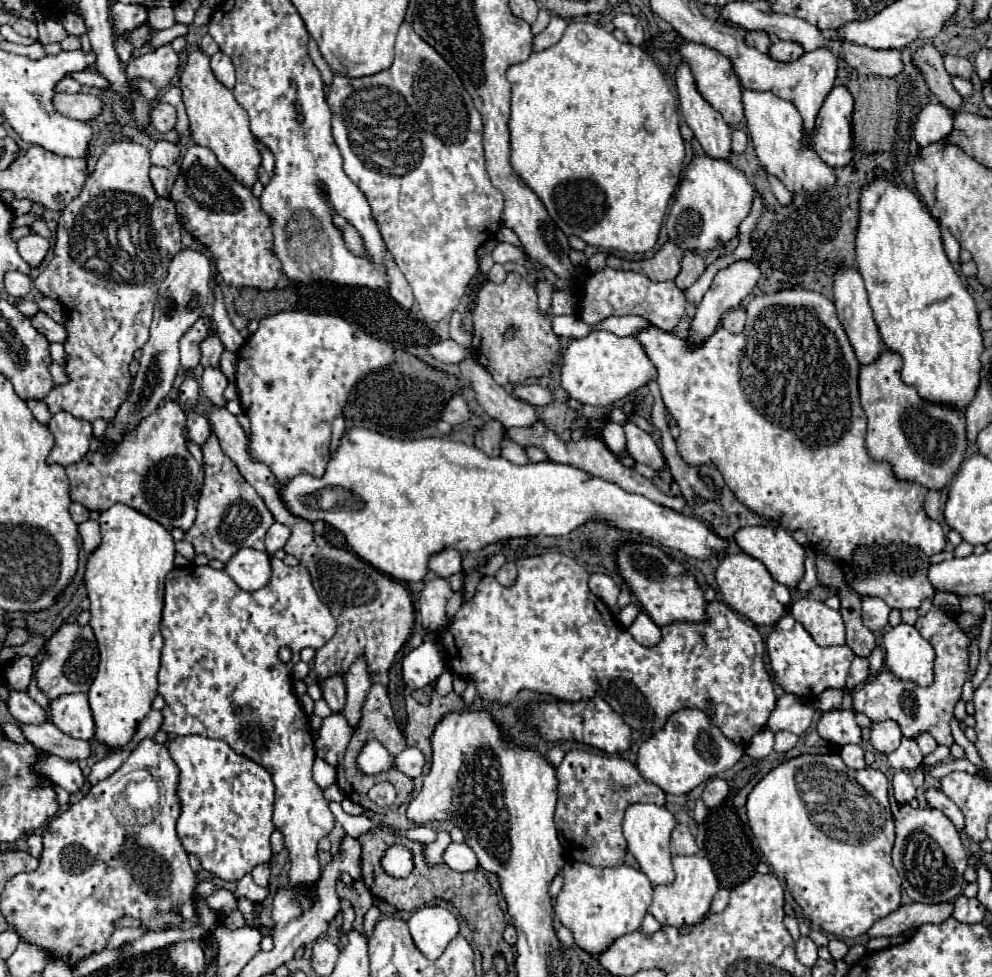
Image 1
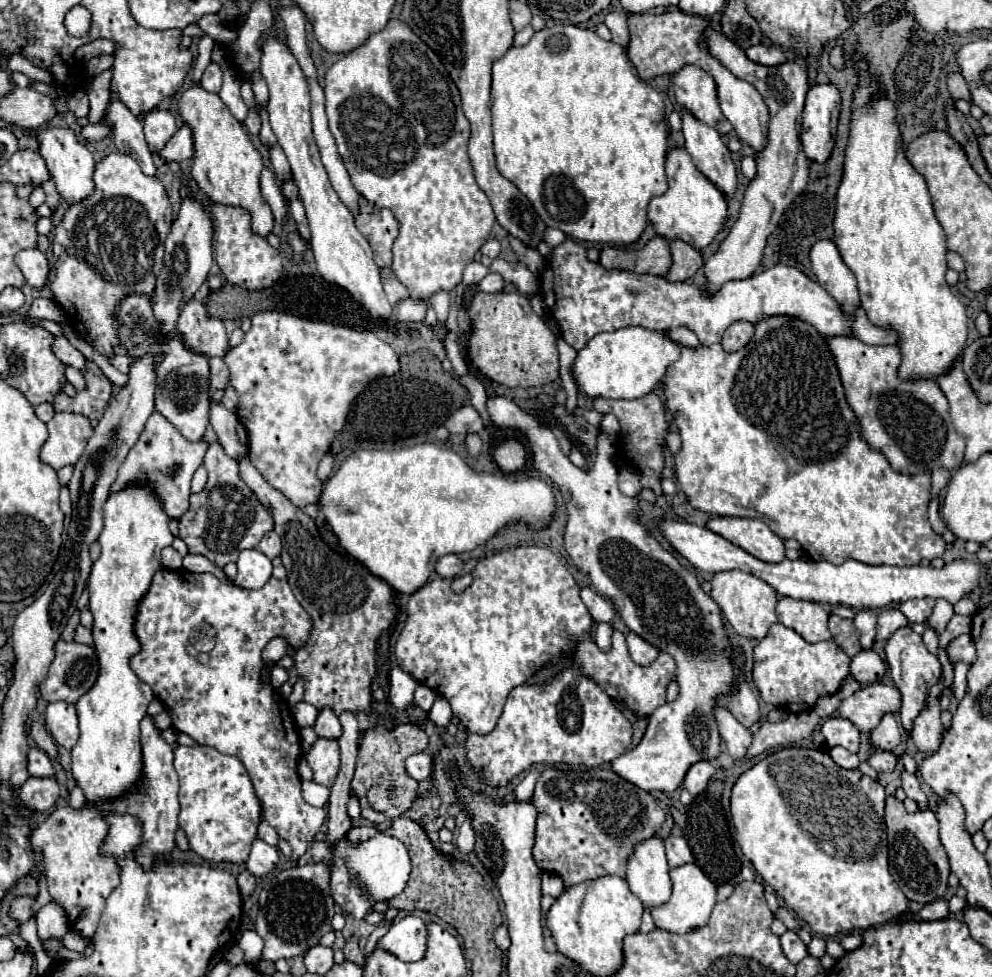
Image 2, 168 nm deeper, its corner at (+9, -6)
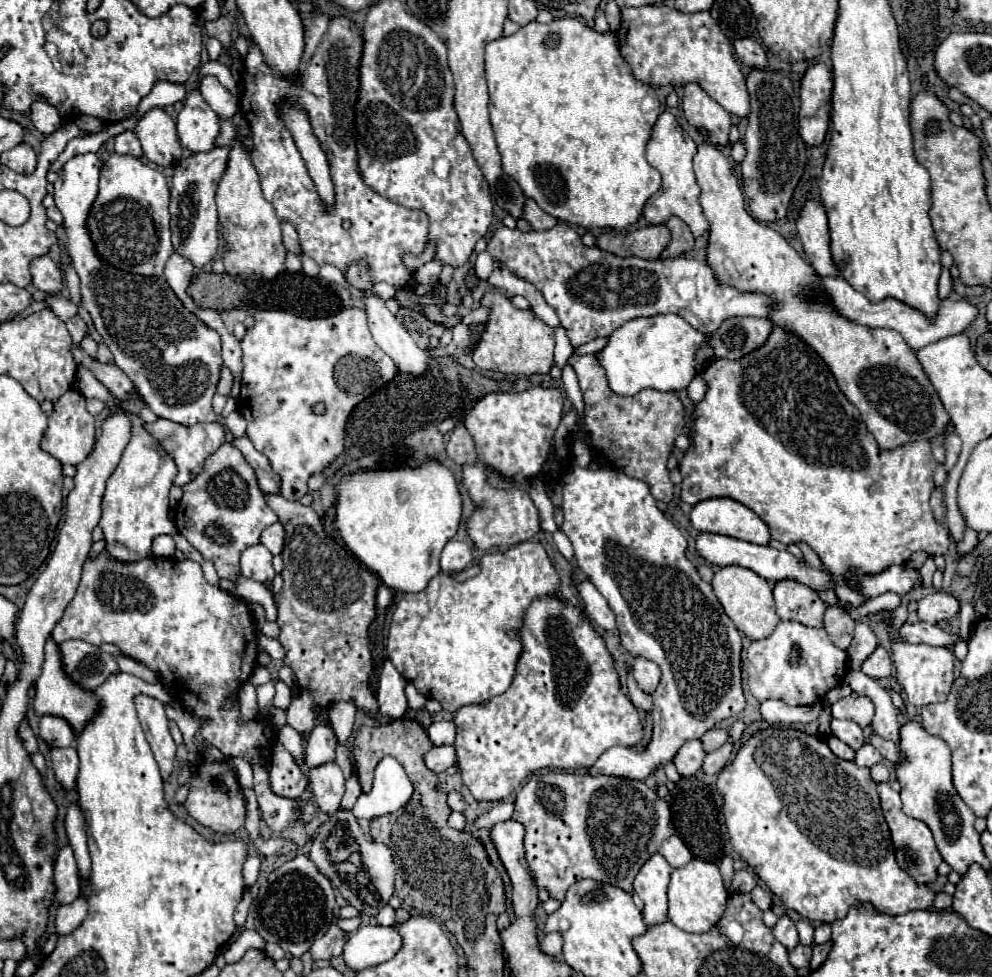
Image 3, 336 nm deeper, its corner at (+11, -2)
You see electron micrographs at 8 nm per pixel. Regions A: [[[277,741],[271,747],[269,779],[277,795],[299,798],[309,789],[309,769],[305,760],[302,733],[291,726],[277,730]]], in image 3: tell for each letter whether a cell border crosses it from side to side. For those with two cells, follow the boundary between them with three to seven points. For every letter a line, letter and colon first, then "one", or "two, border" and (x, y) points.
A: two, border (277, 741), (293, 757), (307, 776)

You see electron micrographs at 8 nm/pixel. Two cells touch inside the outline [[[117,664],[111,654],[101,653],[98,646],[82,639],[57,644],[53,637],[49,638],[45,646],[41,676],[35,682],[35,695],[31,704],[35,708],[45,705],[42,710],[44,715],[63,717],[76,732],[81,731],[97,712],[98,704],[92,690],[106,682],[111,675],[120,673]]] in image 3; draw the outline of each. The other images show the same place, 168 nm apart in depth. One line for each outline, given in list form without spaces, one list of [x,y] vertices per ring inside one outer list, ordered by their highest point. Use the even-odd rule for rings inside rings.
[[[53,637],[47,640],[41,676],[35,682],[34,688],[35,695],[31,699],[31,704],[35,708],[39,708],[38,705],[45,705],[45,709],[42,710],[44,715],[63,717],[71,723],[76,732],[81,731],[97,712],[98,704],[92,690],[85,691],[79,685],[73,683],[64,673],[59,647]]]
[[[73,639],[58,644],[64,673],[85,691],[95,690],[111,675],[120,673],[118,663],[98,646],[82,639]]]

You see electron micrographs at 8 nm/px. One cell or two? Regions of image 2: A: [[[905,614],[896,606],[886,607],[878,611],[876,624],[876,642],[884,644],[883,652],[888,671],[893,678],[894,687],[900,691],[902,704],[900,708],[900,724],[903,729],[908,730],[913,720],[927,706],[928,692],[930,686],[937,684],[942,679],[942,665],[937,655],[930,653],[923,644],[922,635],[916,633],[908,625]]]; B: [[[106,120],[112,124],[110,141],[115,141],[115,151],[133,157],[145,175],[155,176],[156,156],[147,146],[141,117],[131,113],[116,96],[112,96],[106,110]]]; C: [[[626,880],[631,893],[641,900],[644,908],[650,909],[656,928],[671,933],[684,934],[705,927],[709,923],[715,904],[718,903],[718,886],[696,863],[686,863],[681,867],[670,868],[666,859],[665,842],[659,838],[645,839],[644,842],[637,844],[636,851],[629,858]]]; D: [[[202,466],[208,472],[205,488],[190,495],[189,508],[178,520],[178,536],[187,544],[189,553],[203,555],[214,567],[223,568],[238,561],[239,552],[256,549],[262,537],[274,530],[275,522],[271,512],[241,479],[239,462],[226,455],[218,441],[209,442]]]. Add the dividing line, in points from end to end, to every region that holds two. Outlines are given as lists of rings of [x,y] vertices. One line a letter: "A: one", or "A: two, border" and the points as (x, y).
A: two, border (907, 626), (899, 627), (883, 643)
B: one
C: two, border (670, 868), (671, 894), (665, 902), (654, 906), (650, 910)
D: one

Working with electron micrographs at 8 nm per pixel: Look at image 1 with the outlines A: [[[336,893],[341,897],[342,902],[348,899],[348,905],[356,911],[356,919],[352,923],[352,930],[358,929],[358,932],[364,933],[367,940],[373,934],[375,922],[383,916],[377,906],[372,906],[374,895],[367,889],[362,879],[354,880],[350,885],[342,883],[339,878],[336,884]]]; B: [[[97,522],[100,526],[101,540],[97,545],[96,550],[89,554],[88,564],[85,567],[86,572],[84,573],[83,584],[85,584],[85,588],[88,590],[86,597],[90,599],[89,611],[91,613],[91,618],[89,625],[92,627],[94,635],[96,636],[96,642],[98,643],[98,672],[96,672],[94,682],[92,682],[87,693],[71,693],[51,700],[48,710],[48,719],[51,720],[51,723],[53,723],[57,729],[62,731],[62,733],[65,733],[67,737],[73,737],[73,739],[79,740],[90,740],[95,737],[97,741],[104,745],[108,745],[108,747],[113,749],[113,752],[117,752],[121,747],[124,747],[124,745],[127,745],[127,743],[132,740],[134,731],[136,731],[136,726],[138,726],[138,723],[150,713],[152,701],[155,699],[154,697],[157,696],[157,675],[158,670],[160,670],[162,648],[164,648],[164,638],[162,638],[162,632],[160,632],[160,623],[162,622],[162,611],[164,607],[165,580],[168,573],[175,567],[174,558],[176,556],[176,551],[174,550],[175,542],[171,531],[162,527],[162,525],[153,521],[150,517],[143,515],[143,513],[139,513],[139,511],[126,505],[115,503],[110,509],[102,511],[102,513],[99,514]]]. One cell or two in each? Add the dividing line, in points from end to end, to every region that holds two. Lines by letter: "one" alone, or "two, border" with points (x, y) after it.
A: two, border (372, 906), (362, 917), (362, 929), (364, 932)
B: two, border (87, 693), (87, 701), (95, 725), (95, 736)

